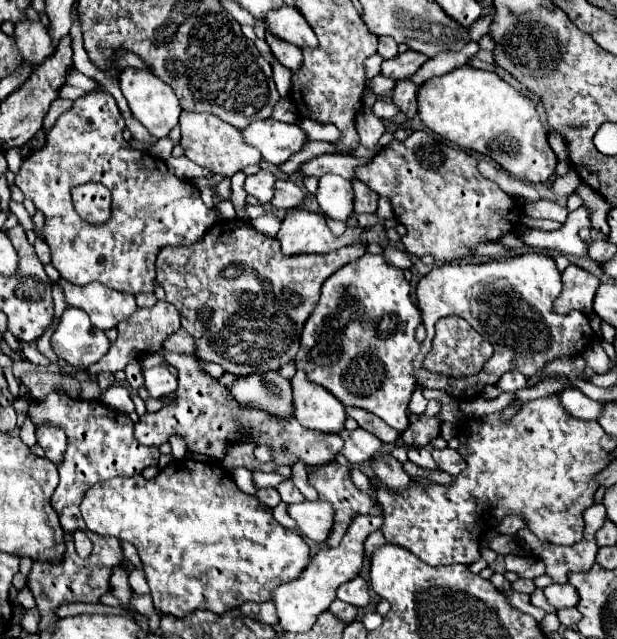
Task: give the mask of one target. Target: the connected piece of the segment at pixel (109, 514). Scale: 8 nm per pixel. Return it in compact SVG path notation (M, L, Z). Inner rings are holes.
M181 458L173 460L153 480L131 476L93 484L85 492L81 514L91 532L115 536L137 548L157 612L173 614L177 618L199 608L223 614L245 602L271 600L271 592L277 586L295 580L309 562L309 546L297 530L283 528L273 518L271 508L261 504L255 496L239 490L237 498L227 498L229 490L237 492L229 476L217 472L215 478L211 464Z

